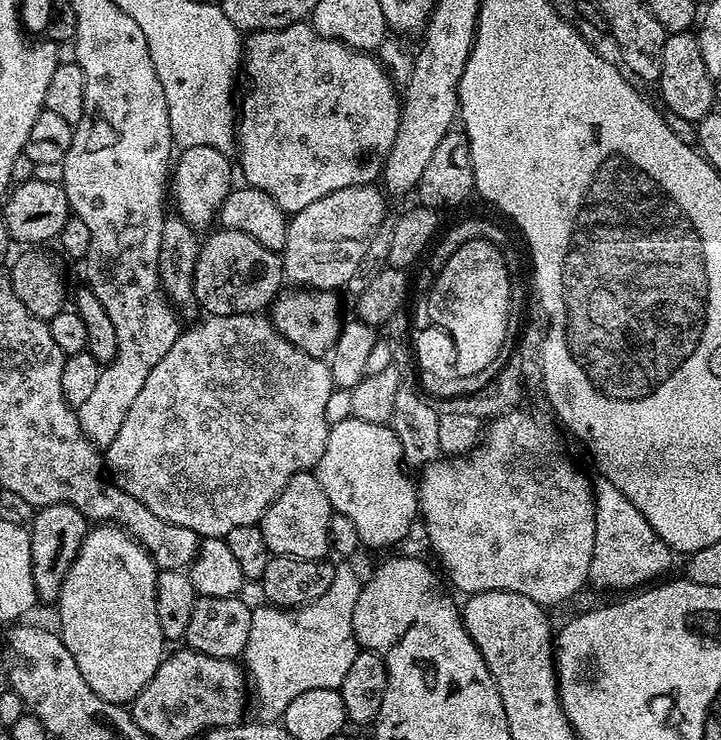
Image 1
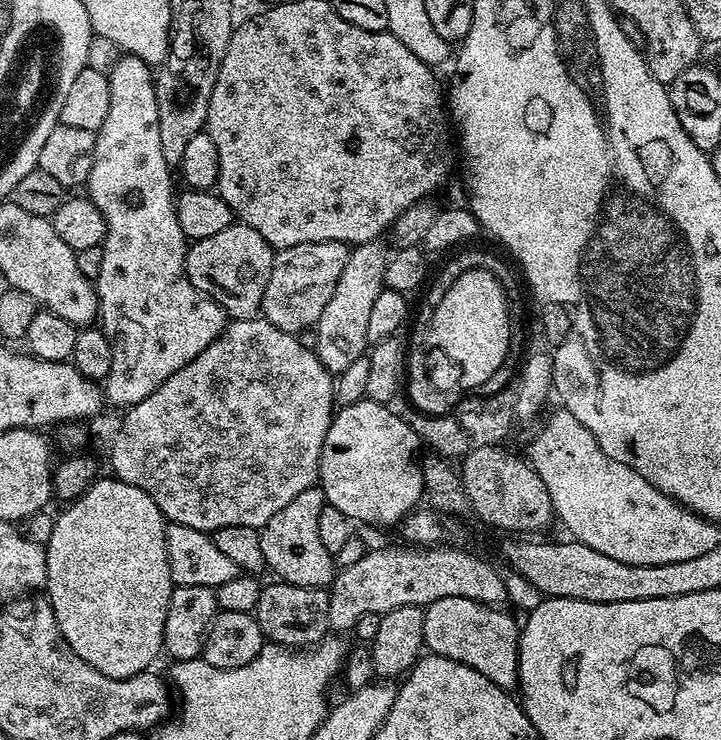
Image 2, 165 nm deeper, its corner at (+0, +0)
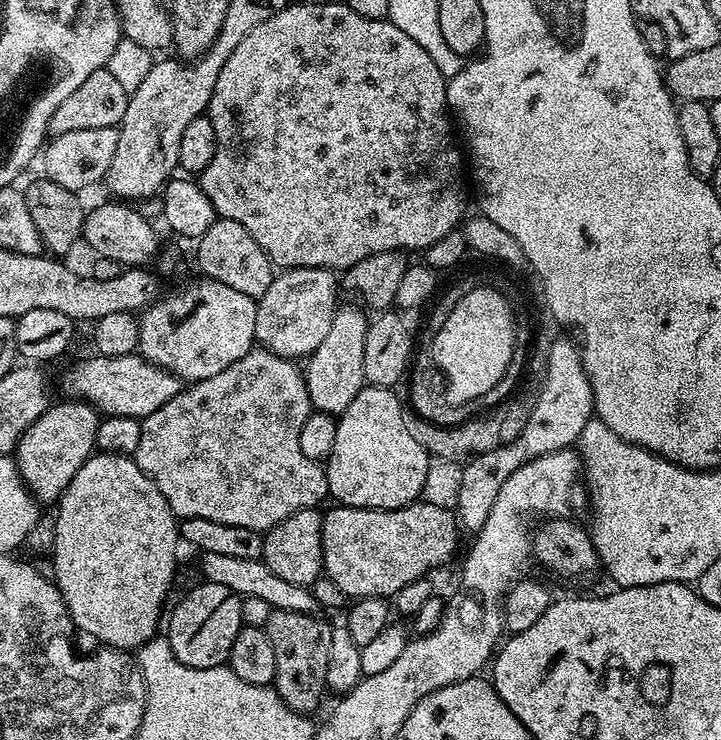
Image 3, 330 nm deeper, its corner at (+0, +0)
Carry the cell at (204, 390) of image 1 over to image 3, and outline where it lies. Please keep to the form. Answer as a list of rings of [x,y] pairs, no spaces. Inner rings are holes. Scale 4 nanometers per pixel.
[[[253,347],[222,374],[181,387],[180,393],[154,414],[140,420],[142,434],[134,459],[139,468],[162,490],[162,498],[180,520],[210,518],[226,526],[246,526],[265,533],[298,510],[320,508],[328,496],[328,474],[304,453],[300,435],[314,409],[306,390],[304,373],[287,356]]]

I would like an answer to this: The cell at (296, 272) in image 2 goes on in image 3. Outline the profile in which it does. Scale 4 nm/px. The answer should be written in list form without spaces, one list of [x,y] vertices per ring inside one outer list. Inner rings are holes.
[[[285,268],[273,275],[266,294],[256,305],[256,338],[259,347],[289,358],[307,358],[326,338],[338,307],[338,276],[330,268]]]

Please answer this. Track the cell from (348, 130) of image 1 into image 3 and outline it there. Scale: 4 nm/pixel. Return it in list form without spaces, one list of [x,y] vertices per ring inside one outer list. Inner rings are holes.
[[[340,2],[340,4],[288,3],[282,10],[278,10],[278,14],[266,18],[266,22],[262,22],[262,26],[254,26],[254,30],[250,30],[250,34],[246,34],[246,38],[243,38],[242,42],[238,46],[235,46],[233,53],[230,54],[230,58],[226,59],[225,65],[222,66],[221,73],[218,74],[218,80],[214,85],[213,96],[209,100],[206,115],[211,118],[212,125],[214,126],[216,153],[214,154],[214,158],[210,158],[210,164],[204,168],[203,172],[199,173],[198,183],[200,188],[206,194],[206,198],[210,198],[217,217],[222,220],[233,220],[234,222],[239,222],[242,226],[246,226],[250,238],[254,238],[254,242],[258,242],[258,246],[262,246],[262,250],[271,258],[273,265],[277,269],[330,268],[333,270],[343,270],[379,252],[398,252],[409,250],[408,248],[427,250],[430,246],[434,246],[434,242],[446,238],[446,234],[457,231],[458,225],[465,219],[464,168],[466,172],[466,160],[462,152],[462,157],[460,157],[459,150],[452,145],[452,128],[448,125],[450,109],[448,106],[448,85],[446,78],[440,73],[438,66],[434,66],[434,61],[430,58],[430,54],[426,54],[426,50],[422,50],[422,46],[418,46],[418,42],[414,42],[414,38],[408,37],[403,30],[398,30],[398,26],[394,26],[392,21],[387,18],[383,20],[362,18],[362,14],[350,10],[350,6],[346,2]]]

